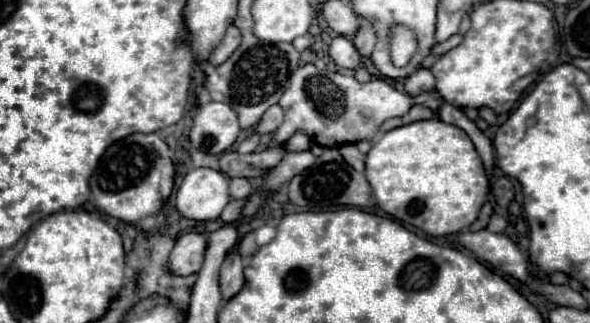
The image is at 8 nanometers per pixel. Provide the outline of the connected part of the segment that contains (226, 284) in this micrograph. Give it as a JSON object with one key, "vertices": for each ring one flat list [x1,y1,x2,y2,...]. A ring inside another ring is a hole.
{"vertices":[[232,249,224,263,222,263,222,271,220,271,220,291,224,295,224,301,228,301,230,297,234,297,242,285,244,285,244,263,242,257,236,249]]}

